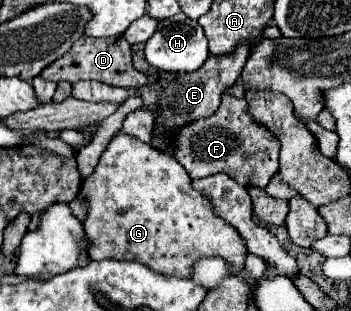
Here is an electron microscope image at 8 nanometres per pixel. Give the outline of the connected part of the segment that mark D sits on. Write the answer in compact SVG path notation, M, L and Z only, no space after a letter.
M116 35L116 39L88 39L88 37L80 37L72 49L62 55L60 59L56 59L52 65L48 65L40 77L48 79L48 81L68 81L68 83L76 83L76 81L100 81L106 85L114 85L114 87L144 87L150 83L158 81L158 75L144 75L140 71L134 69L132 65L132 51L130 51L130 43L122 37Z

